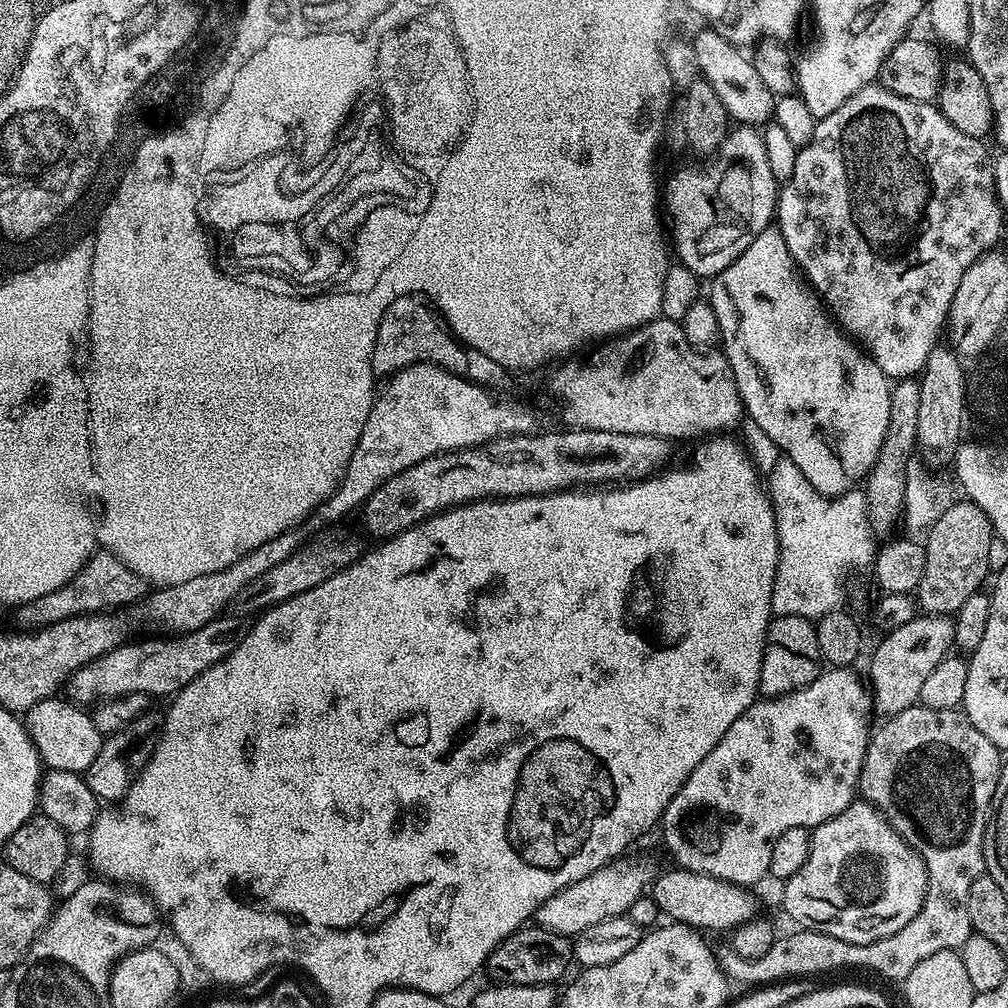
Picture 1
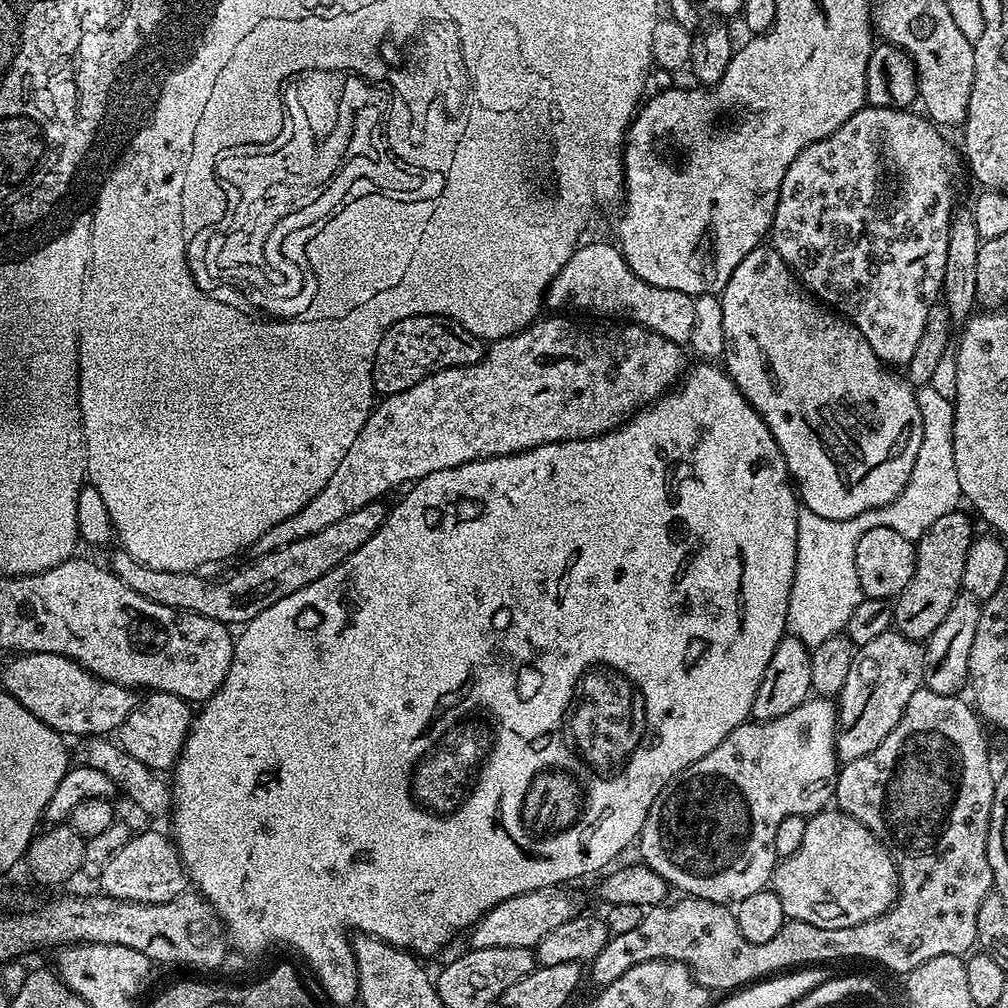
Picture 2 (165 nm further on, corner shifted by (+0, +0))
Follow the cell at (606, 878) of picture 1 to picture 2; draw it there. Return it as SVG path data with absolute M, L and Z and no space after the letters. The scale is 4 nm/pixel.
M555 884L514 898L506 898L482 917L470 930L471 947L493 948L494 946L522 946L535 949L546 934L557 929L564 922L573 919L580 911L580 904L571 892L571 887Z

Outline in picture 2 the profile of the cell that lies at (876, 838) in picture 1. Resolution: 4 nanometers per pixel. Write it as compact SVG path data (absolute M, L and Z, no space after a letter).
M825 810L818 812L814 816L807 817L808 825L806 826L806 835L802 837L802 846L798 846L798 850L794 850L794 854L790 854L787 858L781 859L777 863L776 869L772 872L771 891L778 894L778 898L782 898L782 904L786 904L784 912L785 917L790 914L796 914L796 920L806 918L806 922L810 922L810 926L818 926L819 928L845 928L846 926L858 926L862 922L870 922L874 918L878 918L882 914L890 911L896 902L896 895L900 893L900 880L896 876L898 867L897 861L892 856L889 849L884 843L870 830L866 830L866 826L862 826L862 822L855 820L853 816L849 816L843 810Z

